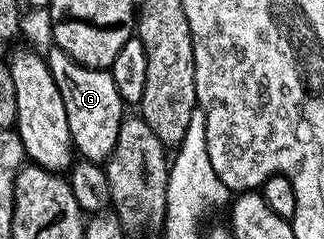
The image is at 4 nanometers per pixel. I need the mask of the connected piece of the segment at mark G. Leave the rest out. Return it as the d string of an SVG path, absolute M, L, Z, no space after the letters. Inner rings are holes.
M52 46L49 49L46 52L48 69L66 106L66 122L70 122L72 147L83 159L104 164L118 142L118 130L126 115L124 99L118 94L118 86L114 86L111 71L79 64L61 48Z

